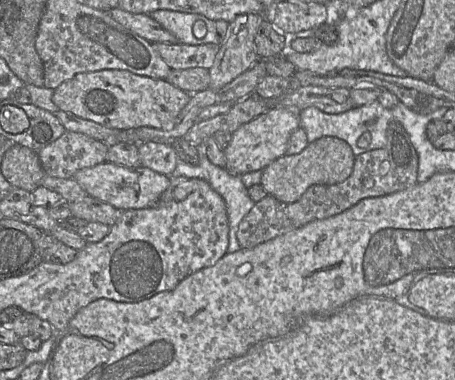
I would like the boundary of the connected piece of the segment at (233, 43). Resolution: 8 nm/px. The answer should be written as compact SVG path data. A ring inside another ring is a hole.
M246 13L230 22L230 32L209 69L210 89L220 89L258 60L254 39L264 17L264 14Z

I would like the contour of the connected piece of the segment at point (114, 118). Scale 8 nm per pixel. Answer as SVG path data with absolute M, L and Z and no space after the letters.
M104 69L76 74L62 82L52 96L60 109L92 120L102 126L116 129L169 126L190 101L188 93L165 79L154 79L127 70Z

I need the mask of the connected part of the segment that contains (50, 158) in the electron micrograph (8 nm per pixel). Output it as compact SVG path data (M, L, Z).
M66 130L37 153L45 175L72 178L81 169L105 162L108 149L102 141Z

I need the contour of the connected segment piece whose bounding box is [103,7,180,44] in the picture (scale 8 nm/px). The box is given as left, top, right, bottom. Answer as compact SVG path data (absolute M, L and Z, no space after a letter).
M119 7L103 10L126 29L151 43L180 44L177 38L147 14L134 14Z

